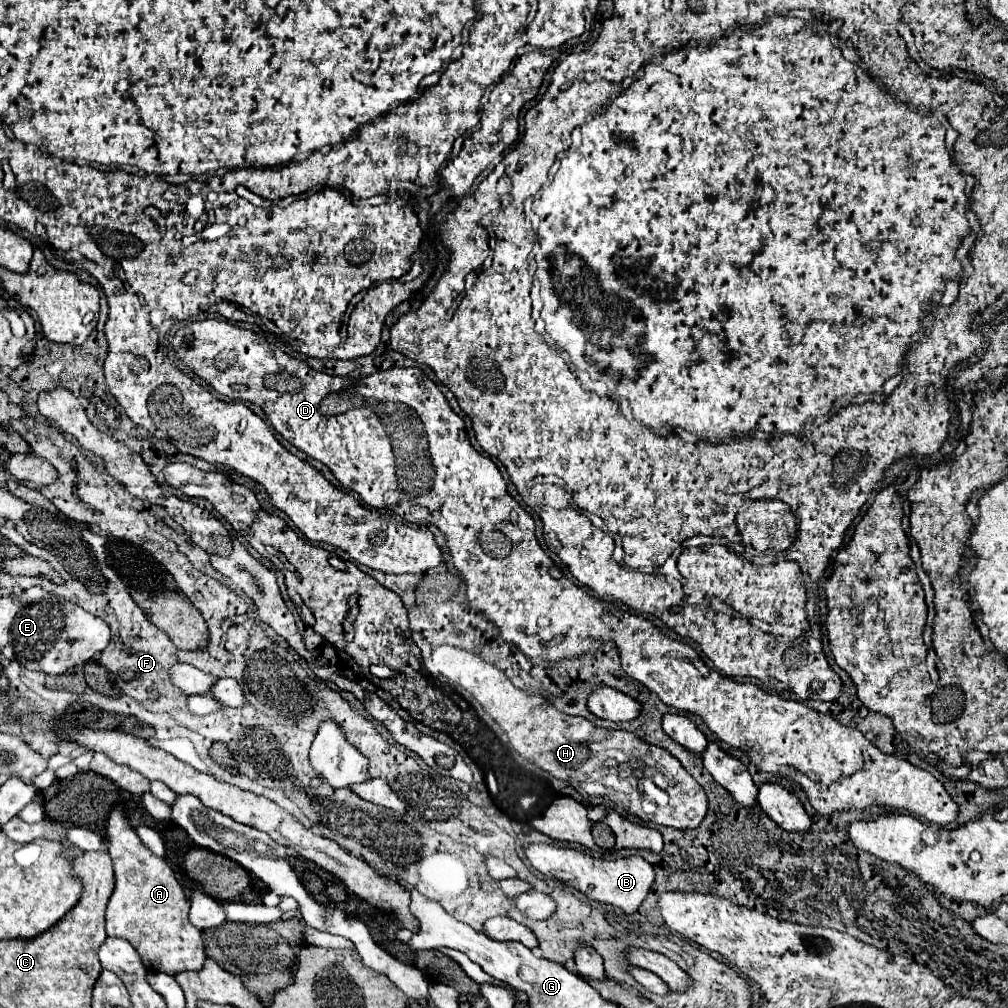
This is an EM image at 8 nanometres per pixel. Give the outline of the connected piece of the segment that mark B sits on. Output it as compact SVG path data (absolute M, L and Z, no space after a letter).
M536 843L536 845L526 847L526 857L532 863L532 867L540 871L542 875L554 877L566 885L574 885L588 899L610 903L614 907L620 907L624 913L636 913L636 909L640 907L648 889L654 883L652 865L644 861L640 855L630 855L622 859L596 859L580 849Z

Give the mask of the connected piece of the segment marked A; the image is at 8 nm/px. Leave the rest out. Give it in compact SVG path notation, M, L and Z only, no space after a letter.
M122 801L116 803L116 807L112 809L112 813L108 817L106 835L108 835L108 853L114 861L114 875L116 875L116 887L114 887L112 897L108 901L108 907L106 907L106 931L108 931L108 935L122 937L122 939L130 941L150 971L164 971L168 975L176 975L180 971L200 971L204 967L206 953L202 947L200 929L192 927L192 923L188 921L190 903L186 901L186 895L184 895L180 883L176 881L174 871L166 863L166 859L156 857L152 851L148 851L148 847L144 847L144 843L136 835L134 827L130 825L130 821L124 815L124 803Z

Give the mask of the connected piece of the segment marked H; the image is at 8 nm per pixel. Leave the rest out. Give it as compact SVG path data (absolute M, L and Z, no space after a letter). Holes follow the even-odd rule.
M440 645L432 651L432 673L462 685L506 731L512 747L522 757L536 763L556 779L570 783L584 797L608 797L622 811L674 829L694 829L704 819L708 811L706 793L670 751L646 743L630 731L610 731L596 727L584 717L564 715L562 711L556 711L556 707L552 707L552 703L548 703L544 697L528 695L514 687L504 671L500 671L496 665L486 663L480 655L454 645ZM648 779L668 793L668 803L658 807L658 811L652 815L646 815L642 809L642 801L646 797L644 781Z

